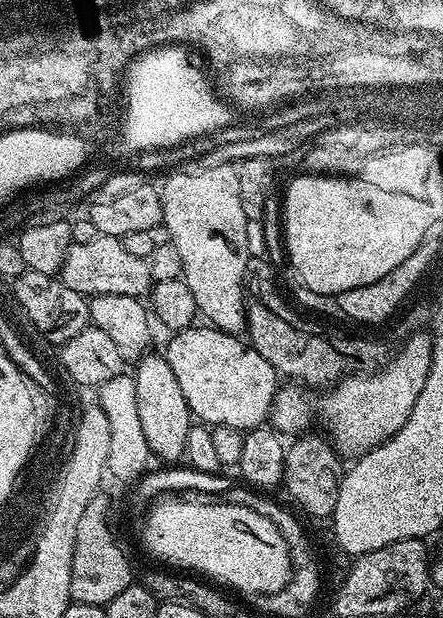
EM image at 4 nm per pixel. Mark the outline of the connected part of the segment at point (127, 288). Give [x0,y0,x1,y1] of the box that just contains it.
[63,234,153,298]

